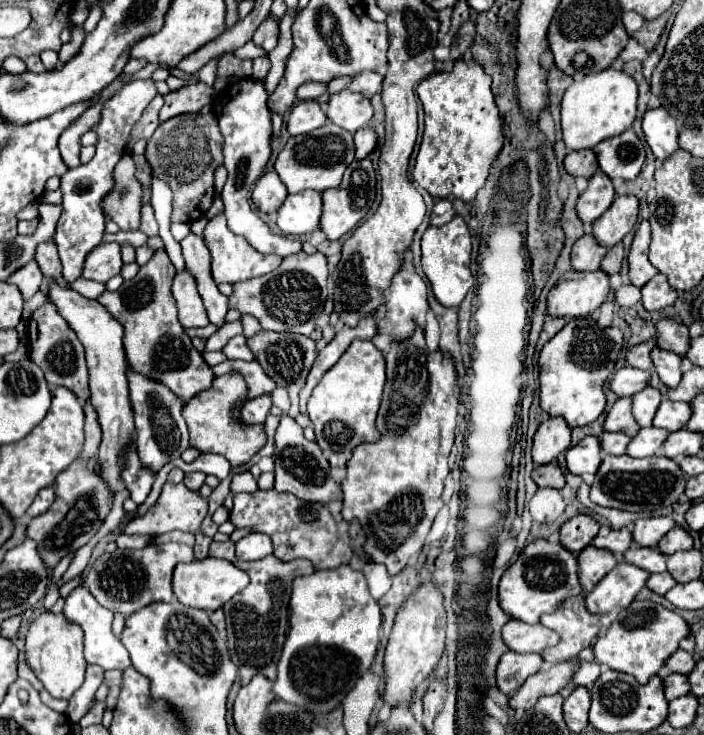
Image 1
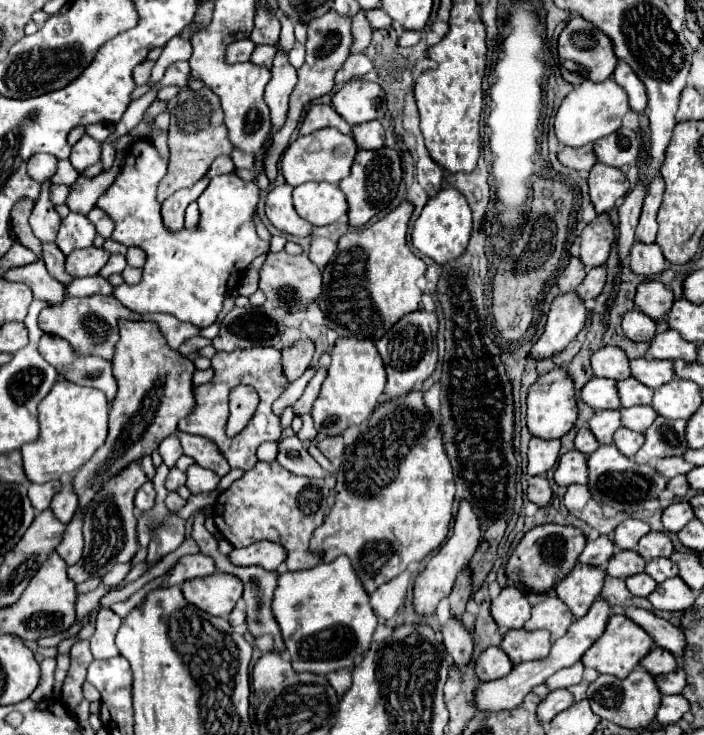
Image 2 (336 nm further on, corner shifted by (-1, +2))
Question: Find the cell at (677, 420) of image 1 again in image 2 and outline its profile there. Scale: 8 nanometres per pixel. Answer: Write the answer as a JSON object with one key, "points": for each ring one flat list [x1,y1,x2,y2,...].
{"points":[[632,406,632,408,622,408,622,426,634,432,644,432,644,428,648,428,648,424,652,424,652,420,656,418,656,412,652,412,652,408,648,406]]}

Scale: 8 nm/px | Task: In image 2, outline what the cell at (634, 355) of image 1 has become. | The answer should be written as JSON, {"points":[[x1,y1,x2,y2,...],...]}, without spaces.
{"points":[[604,346,590,358,594,376,612,378,612,380,624,380,630,376,628,368,628,356,616,348,616,346]]}

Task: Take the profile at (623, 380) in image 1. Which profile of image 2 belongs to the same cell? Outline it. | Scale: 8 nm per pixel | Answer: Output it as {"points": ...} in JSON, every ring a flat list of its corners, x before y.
{"points":[[592,378,592,380,588,380,588,384,584,384,584,388,580,390,580,396,596,412,620,408,620,398,616,396,616,382,614,380]]}

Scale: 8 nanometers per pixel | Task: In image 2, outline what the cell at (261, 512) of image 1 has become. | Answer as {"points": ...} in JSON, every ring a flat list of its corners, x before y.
{"points":[[276,460,258,462,216,498,212,518,220,534,234,548,246,548,254,542,270,540,284,546,284,550,288,552,288,570,304,570,320,562,320,554,310,552,308,544,312,532,324,522,328,494,330,490,322,478,296,476,282,468]]}

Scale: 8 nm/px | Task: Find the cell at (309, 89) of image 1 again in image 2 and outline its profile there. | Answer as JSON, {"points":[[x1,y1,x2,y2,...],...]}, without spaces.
{"points":[[362,10,360,16,356,16,356,20,352,20,352,34,354,34,352,52,362,52,370,44,370,32,372,32,372,28]]}

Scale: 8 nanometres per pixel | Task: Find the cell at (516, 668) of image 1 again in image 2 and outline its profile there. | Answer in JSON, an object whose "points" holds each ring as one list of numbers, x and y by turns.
{"points":[[490,646,486,648,474,662,474,672,480,678,480,682,490,682,490,680,498,680,500,676,506,676,512,670,512,662,508,660,508,656,496,648]]}

